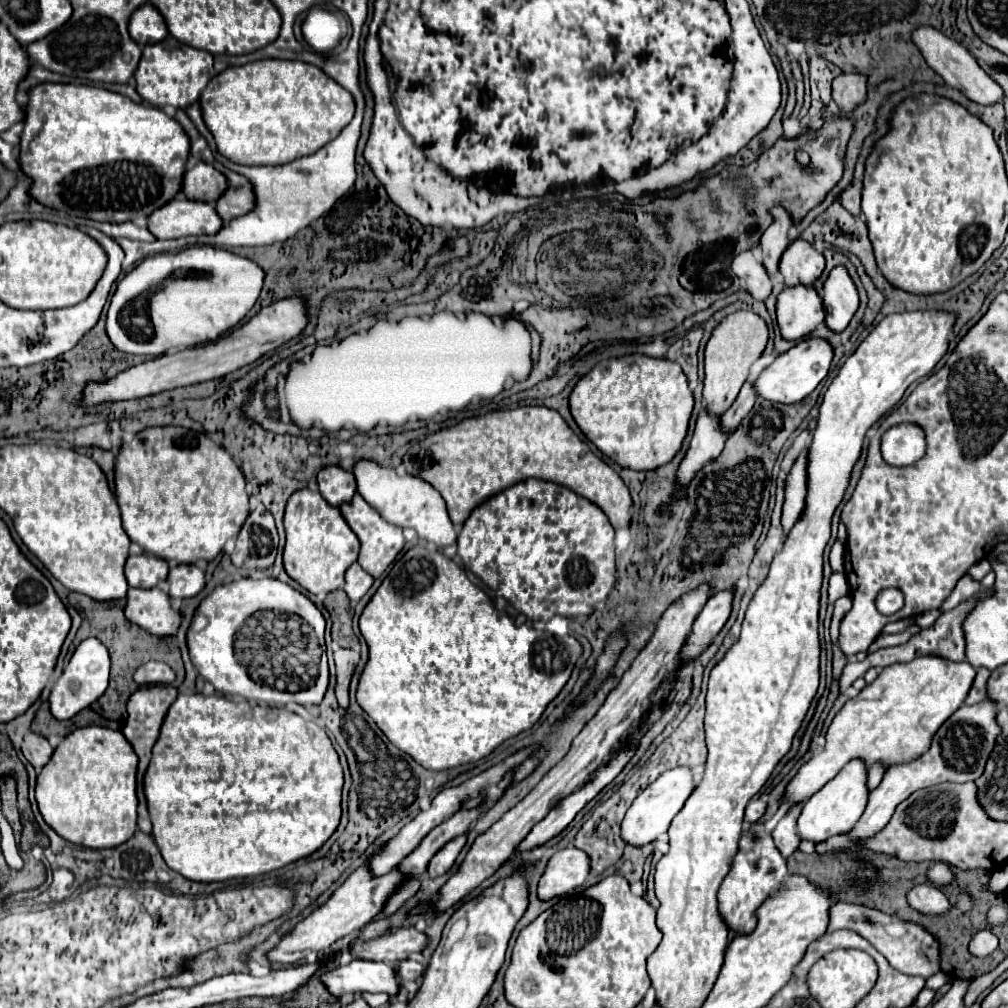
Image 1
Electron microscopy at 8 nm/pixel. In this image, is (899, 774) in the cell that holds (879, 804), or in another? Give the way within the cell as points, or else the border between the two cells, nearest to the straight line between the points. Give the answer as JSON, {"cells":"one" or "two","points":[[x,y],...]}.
{"cells":"one","points":[[888,799]]}

